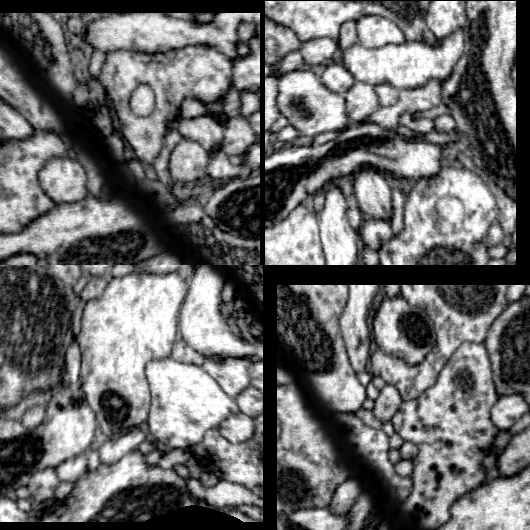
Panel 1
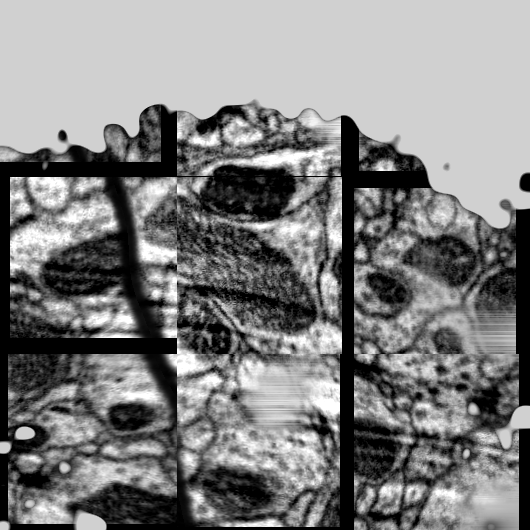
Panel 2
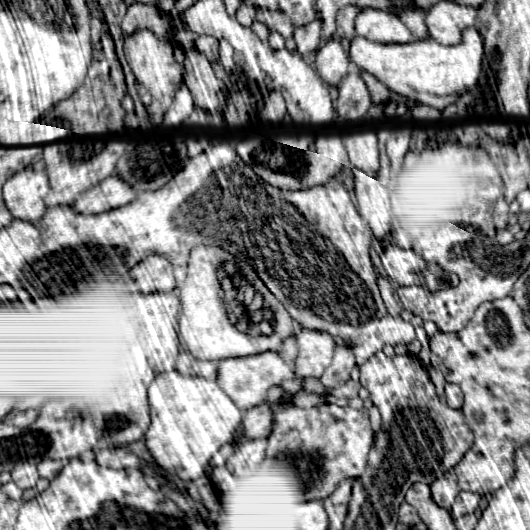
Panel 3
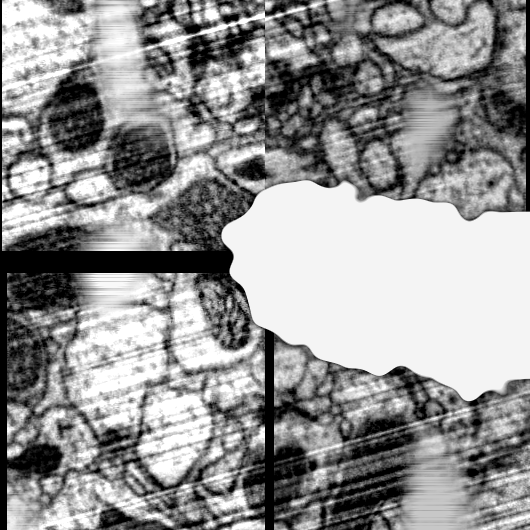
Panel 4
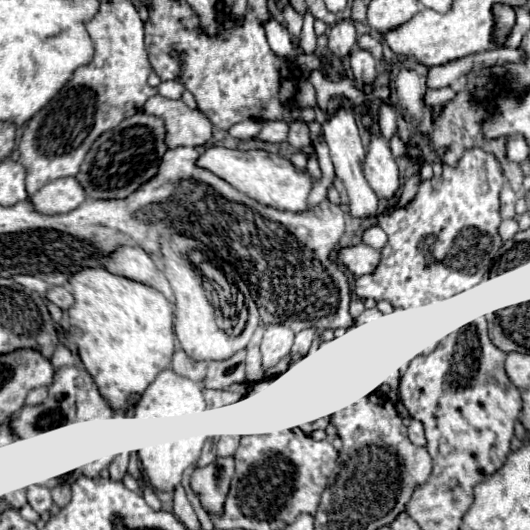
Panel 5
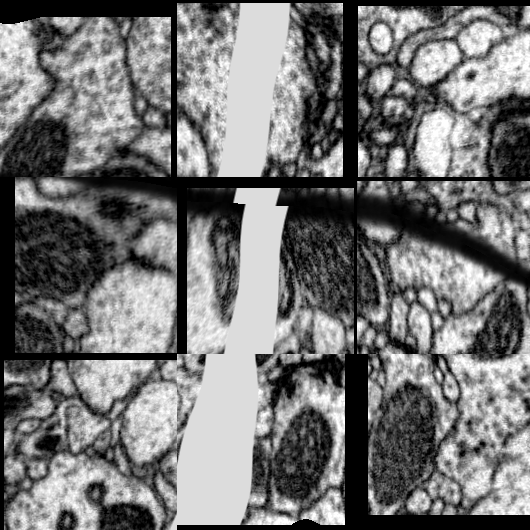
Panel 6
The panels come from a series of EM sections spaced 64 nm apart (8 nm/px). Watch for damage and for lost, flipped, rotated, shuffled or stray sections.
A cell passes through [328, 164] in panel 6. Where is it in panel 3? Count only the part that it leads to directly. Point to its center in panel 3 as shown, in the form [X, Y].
[372, 188]

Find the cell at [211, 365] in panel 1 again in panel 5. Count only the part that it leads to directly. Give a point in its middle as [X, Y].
[221, 376]

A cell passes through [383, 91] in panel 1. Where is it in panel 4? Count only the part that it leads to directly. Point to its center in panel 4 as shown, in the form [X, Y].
[386, 67]

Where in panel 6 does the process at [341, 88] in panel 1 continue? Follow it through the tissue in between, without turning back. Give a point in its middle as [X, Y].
[381, 81]

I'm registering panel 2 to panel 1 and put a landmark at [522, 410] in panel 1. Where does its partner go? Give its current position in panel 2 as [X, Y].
[508, 365]

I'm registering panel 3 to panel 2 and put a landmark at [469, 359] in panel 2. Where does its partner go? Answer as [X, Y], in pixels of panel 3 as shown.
[519, 353]

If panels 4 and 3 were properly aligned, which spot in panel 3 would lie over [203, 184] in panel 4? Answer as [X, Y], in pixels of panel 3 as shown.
[221, 176]

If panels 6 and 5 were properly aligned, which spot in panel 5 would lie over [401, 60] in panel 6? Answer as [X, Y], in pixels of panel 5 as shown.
[358, 14]

